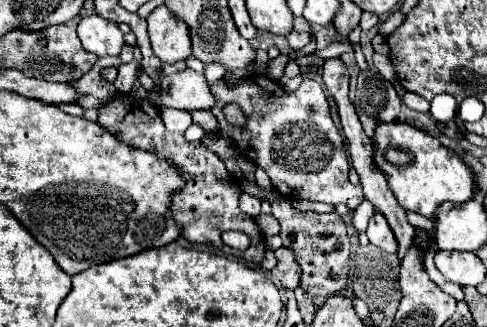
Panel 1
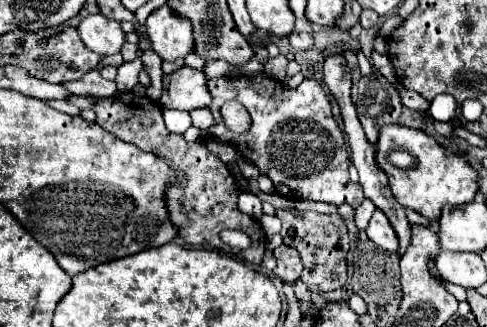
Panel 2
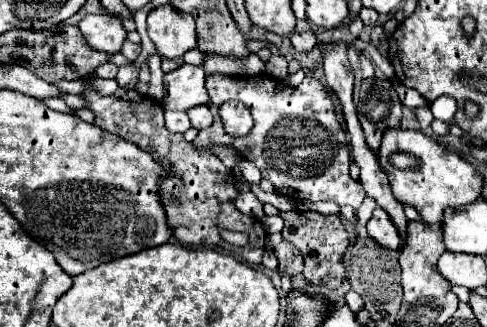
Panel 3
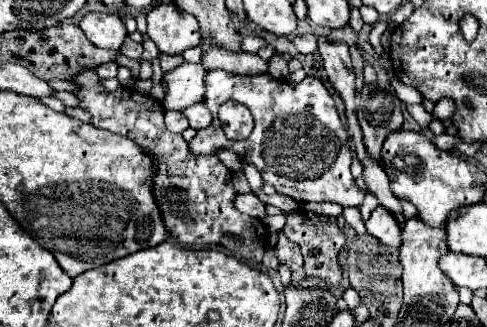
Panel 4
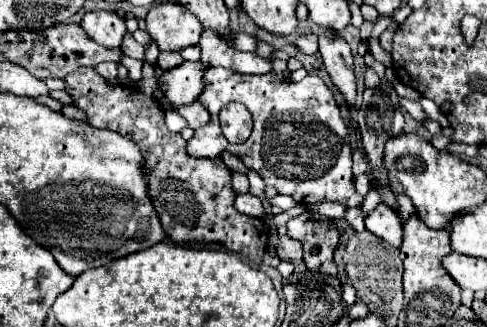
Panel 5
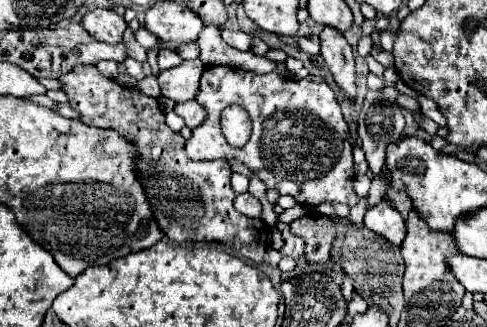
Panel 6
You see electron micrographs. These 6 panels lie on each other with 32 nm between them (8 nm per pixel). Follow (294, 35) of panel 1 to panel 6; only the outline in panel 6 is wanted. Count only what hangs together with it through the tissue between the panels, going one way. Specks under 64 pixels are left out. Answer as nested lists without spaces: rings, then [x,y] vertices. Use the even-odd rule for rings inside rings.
[[[304,36],[304,38],[300,38],[298,40],[298,46],[300,46],[300,50],[302,52],[306,52],[306,54],[318,54],[320,52],[320,40],[318,40],[318,36]]]

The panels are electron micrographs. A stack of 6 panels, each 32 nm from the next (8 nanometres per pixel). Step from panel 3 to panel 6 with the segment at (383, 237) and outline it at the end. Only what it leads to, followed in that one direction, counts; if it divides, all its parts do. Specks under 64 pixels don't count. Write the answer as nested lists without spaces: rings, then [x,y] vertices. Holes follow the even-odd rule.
[[[382,200],[378,206],[370,208],[364,216],[364,226],[384,240],[400,246],[406,234],[406,224],[404,218],[400,216],[398,210],[394,210],[386,200]]]

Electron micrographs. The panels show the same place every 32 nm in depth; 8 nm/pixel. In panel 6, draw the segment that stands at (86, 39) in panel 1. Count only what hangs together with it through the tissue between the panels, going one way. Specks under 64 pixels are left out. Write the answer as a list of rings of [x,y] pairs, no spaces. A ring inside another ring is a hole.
[[[96,8],[84,16],[82,26],[86,32],[90,32],[100,42],[120,44],[122,34],[126,30],[126,20],[122,16],[118,16],[114,10]]]

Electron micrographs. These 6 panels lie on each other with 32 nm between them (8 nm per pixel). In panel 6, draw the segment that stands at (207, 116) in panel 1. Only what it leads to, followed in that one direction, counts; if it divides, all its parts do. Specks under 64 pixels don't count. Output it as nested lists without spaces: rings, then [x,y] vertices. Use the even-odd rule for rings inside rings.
[[[190,100],[190,102],[184,102],[184,104],[176,104],[174,112],[186,120],[188,128],[196,128],[206,120],[206,112],[196,100]]]

